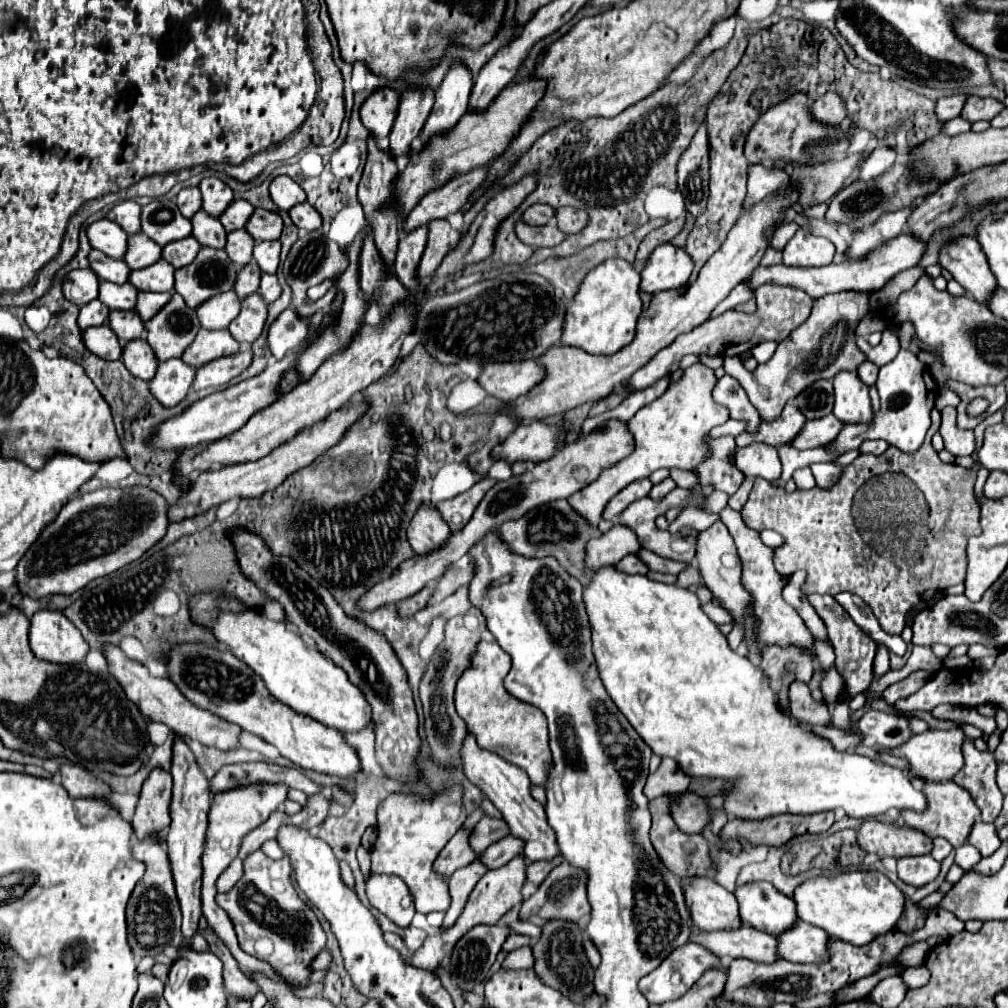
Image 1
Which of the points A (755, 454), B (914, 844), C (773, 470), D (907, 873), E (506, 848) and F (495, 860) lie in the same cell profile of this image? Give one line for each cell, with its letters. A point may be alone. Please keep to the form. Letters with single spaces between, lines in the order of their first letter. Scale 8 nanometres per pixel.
A C
B
D
E F

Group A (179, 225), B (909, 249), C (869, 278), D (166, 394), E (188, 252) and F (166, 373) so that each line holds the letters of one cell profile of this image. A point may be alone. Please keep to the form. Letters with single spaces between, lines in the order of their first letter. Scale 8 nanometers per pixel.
A
B C
D F
E

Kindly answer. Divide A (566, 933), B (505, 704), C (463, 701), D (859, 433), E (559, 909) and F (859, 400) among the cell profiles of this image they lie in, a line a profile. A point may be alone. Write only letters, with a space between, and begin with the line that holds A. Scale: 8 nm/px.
A
B C
D
E
F

